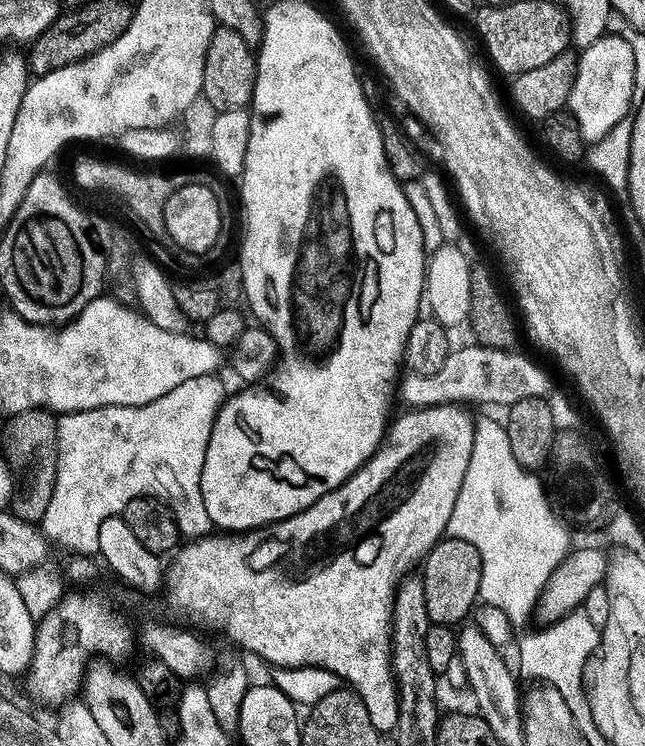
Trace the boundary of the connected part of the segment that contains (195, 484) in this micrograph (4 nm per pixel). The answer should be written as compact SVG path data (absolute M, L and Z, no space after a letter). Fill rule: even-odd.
M213 374L202 378L190 378L190 382L182 382L182 386L174 386L166 394L162 394L158 399L152 400L148 404L138 406L106 406L105 408L91 408L85 412L65 412L56 422L56 449L58 450L58 478L54 482L54 494L50 494L50 506L46 506L46 514L39 522L38 528L43 532L45 539L53 545L61 544L64 548L69 548L69 553L82 556L95 557L98 552L98 530L102 522L111 516L119 516L123 513L126 505L132 500L137 500L139 496L151 496L168 505L172 511L172 517L181 537L189 541L199 540L200 537L207 536L213 531L214 525L210 514L206 514L206 502L202 502L202 466L206 462L206 446L210 442L212 427L216 421L216 415L220 412L220 405L226 399L226 384L222 381L216 384L220 376Z

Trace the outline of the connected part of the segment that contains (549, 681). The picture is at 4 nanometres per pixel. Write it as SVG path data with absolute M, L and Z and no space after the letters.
M575 610L558 621L547 626L536 628L520 644L520 670L519 675L529 676L532 682L543 682L545 685L557 688L576 719L577 725L592 724L592 711L588 705L586 691L586 669L600 647L601 629L586 618L582 610Z

